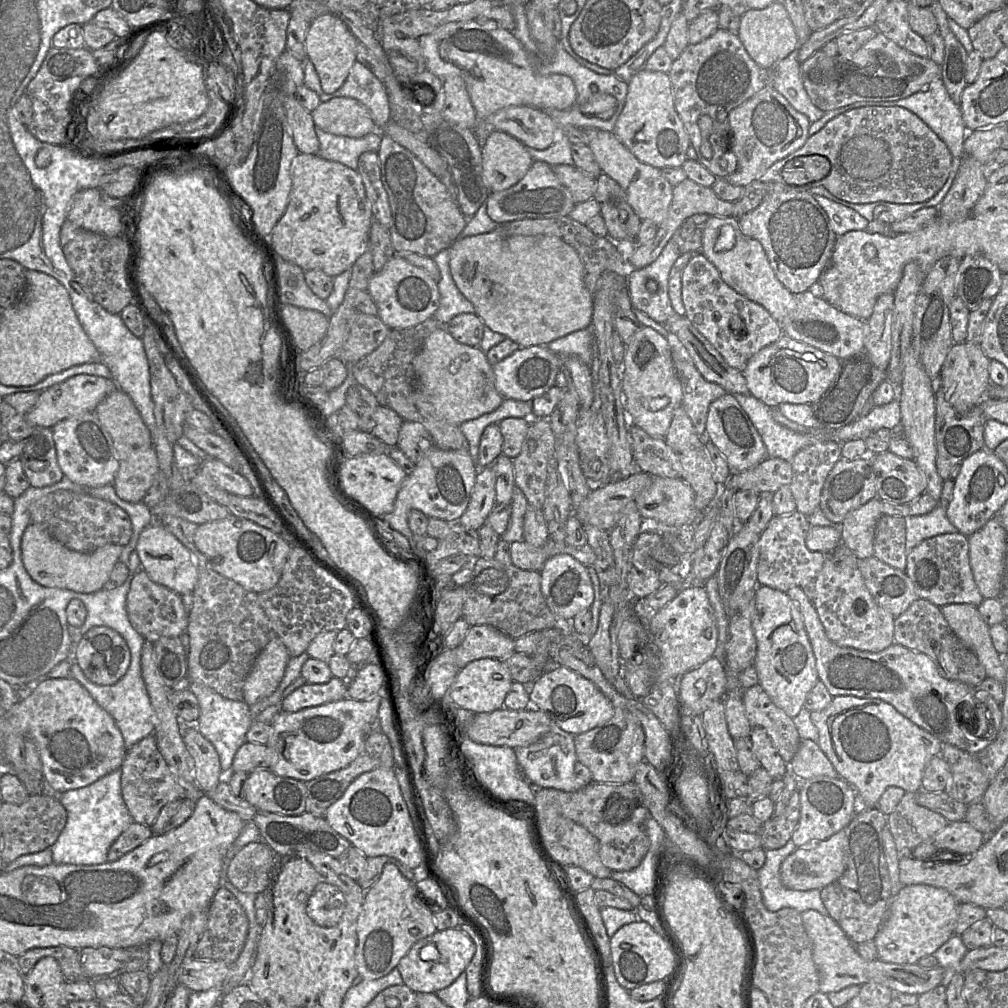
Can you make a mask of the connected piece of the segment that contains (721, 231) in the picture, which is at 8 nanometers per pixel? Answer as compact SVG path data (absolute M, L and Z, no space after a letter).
M710 216L703 226L697 227L703 229L701 252L716 266L722 279L739 294L763 306L778 323L783 322L794 309L795 294L778 280L761 243L743 233L737 217Z

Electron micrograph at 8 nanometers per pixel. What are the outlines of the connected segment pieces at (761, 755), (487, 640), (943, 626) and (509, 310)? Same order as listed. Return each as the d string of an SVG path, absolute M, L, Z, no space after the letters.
M753 726L749 737L761 767L773 779L783 779L785 774L790 770L789 764L781 757L767 731L761 726Z
M490 625L470 626L466 637L456 648L459 669L468 663L493 658L506 660L515 652L514 639Z
M918 598L904 613L895 618L894 642L926 654L936 665L939 674L948 680L956 680L976 687L987 677L984 666L976 654L953 632L941 608L928 600Z
M498 225L488 233L457 238L449 247L449 268L457 288L473 304L475 313L481 318L484 325L492 331L502 334L505 338L516 342L520 348L547 345L569 333L588 328L592 322L593 296L585 283L582 261L577 251L558 237L547 235L506 235L502 233L501 226Z

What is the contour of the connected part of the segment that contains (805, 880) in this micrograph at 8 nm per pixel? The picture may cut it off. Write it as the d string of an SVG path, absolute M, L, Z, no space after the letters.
M846 828L826 840L797 848L781 864L782 884L793 890L822 889L839 879L846 868Z

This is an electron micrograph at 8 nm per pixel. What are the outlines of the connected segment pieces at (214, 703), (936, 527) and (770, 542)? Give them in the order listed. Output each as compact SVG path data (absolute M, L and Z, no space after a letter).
M190 681L189 689L196 696L200 709L200 716L196 727L215 747L223 774L232 772L235 754L247 741L246 735L253 723L250 706L244 701L226 699L210 688L194 681Z
M938 504L927 514L905 517L907 553L928 538L958 532L947 517L946 507Z
M794 513L775 516L760 534L757 581L759 585L768 586L783 592L788 589L814 581L821 571L827 555L811 551L806 546L806 537L811 527L808 517Z

